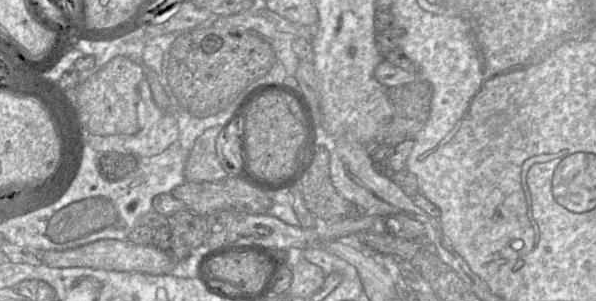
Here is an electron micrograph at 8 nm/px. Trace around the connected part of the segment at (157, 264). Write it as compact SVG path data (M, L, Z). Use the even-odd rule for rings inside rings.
M98 240L75 249L43 251L39 253L42 263L53 268L87 267L118 272L140 272L149 275L169 274L176 263L153 245L135 245L128 240Z

